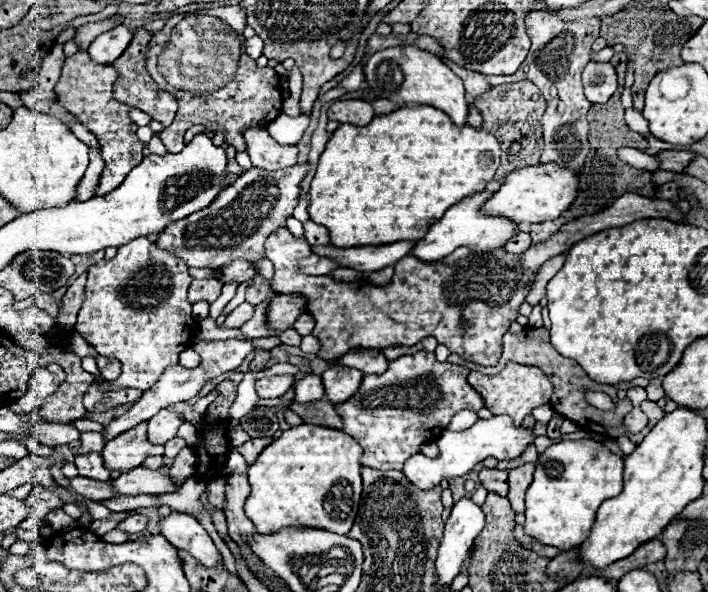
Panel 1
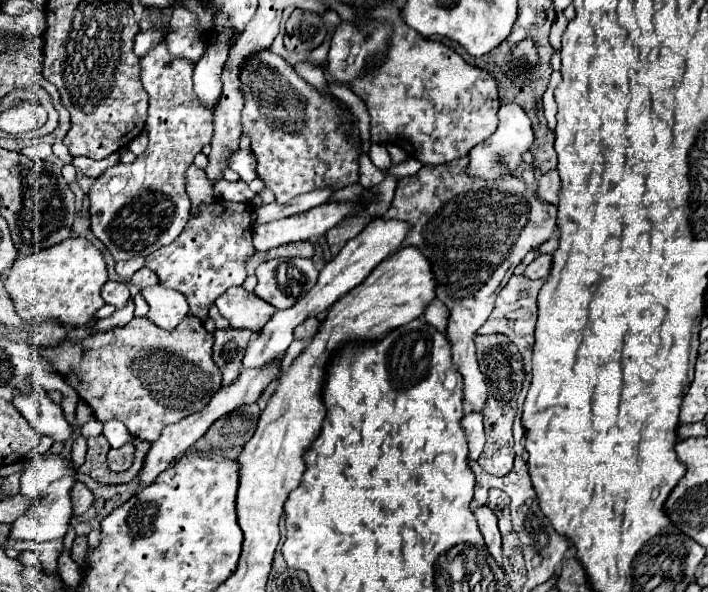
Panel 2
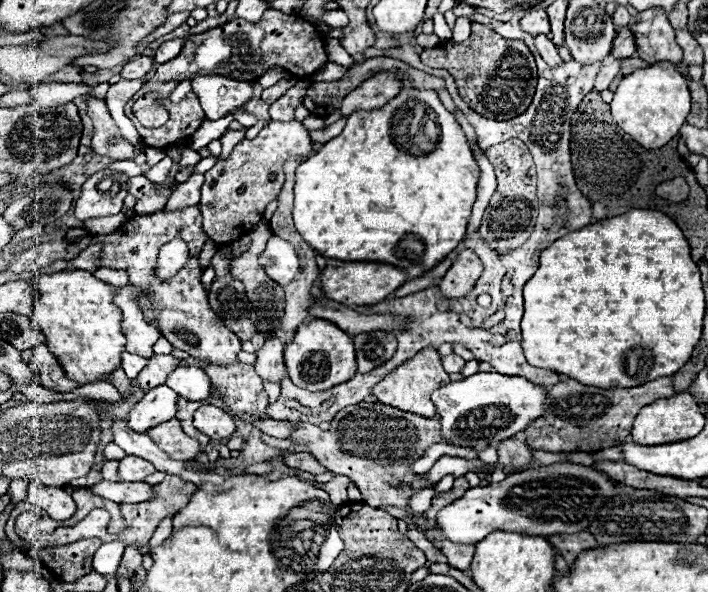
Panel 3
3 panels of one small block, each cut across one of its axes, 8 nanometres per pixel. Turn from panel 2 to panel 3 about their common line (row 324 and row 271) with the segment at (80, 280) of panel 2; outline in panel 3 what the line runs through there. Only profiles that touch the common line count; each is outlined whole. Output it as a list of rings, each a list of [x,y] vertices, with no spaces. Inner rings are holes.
[[[70,270],[42,274],[34,280],[38,286],[38,304],[30,320],[46,336],[46,344],[58,364],[66,368],[70,380],[78,386],[92,382],[110,382],[110,374],[120,368],[126,338],[120,332],[120,310],[112,304],[116,288],[96,280],[90,272]]]

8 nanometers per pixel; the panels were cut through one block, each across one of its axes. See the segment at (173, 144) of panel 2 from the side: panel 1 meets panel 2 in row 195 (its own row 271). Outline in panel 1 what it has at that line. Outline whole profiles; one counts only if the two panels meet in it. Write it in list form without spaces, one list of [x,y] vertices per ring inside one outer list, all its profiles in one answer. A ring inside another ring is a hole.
[[[144,236],[120,246],[112,260],[98,260],[88,268],[88,282],[84,288],[86,300],[78,312],[76,330],[90,346],[96,348],[100,356],[110,356],[122,362],[122,374],[120,378],[108,382],[110,388],[148,390],[166,368],[178,364],[178,354],[192,344],[192,338],[198,332],[198,322],[194,322],[192,304],[188,300],[190,282],[192,276],[188,274],[186,262],[170,256]]]

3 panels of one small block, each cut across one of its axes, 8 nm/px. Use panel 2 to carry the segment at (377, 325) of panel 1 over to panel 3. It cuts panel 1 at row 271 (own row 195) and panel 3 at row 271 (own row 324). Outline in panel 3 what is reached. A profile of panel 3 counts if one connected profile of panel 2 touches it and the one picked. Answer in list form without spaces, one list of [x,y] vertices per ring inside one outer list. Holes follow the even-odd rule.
[[[462,250],[458,254],[458,260],[454,262],[454,266],[442,278],[440,290],[450,300],[452,298],[462,298],[474,288],[480,274],[482,274],[480,258],[472,250]]]

